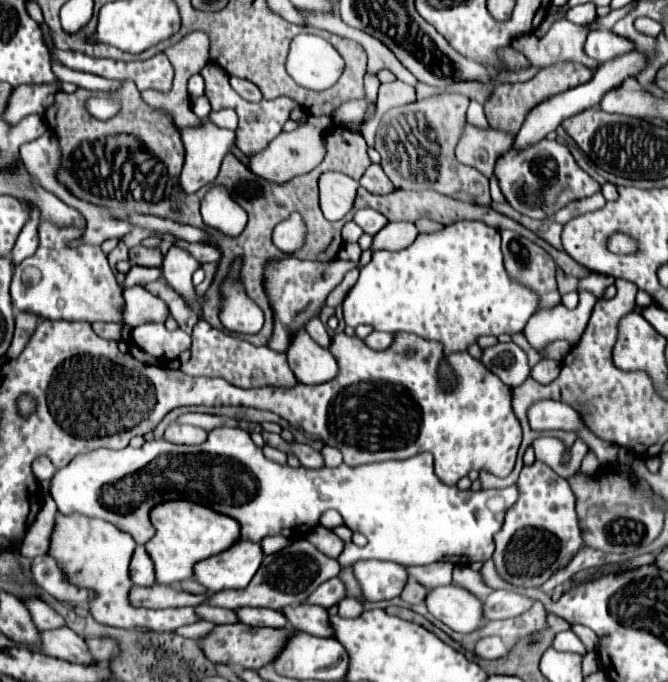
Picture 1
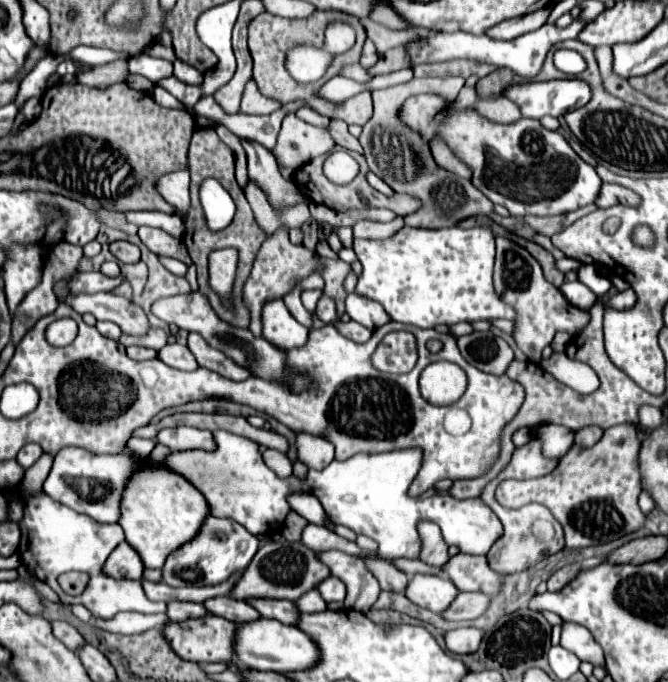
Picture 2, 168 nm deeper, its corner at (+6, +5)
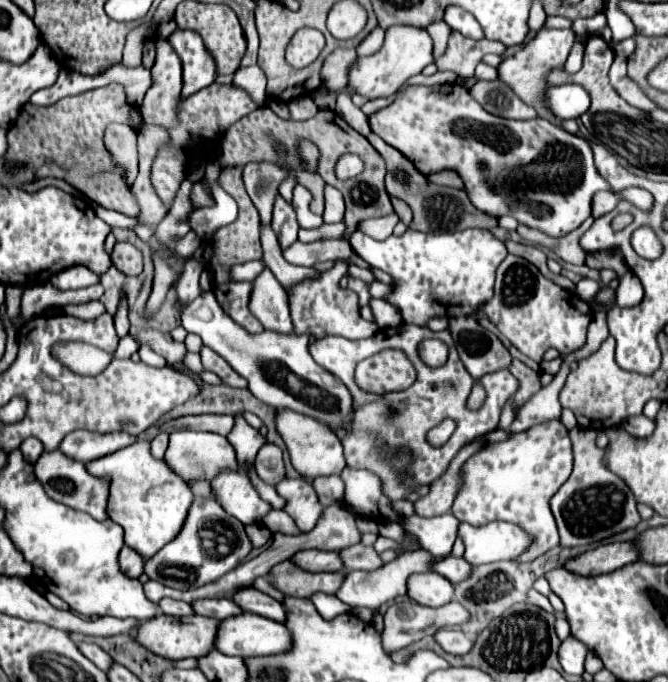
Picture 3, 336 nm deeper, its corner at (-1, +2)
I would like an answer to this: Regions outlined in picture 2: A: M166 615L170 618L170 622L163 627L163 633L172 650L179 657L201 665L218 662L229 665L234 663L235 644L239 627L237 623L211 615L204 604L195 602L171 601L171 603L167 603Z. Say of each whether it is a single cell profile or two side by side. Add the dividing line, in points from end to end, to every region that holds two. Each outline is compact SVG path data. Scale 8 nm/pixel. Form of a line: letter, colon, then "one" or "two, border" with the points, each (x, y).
A: two, border (209, 614), (200, 618), (187, 618), (181, 621), (170, 622)

